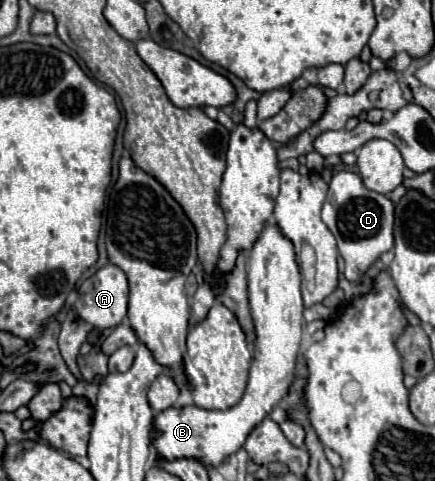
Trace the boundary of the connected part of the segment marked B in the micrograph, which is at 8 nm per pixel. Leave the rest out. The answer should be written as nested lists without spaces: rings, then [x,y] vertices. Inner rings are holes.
[[[266,224],[262,228],[248,254],[248,298],[256,328],[256,344],[250,378],[242,400],[222,412],[202,410],[198,406],[168,408],[162,412],[154,424],[154,428],[162,432],[154,440],[158,458],[198,458],[206,464],[222,464],[226,456],[234,454],[244,444],[250,430],[254,430],[254,426],[268,416],[272,406],[286,396],[294,380],[300,350],[304,304],[300,296],[300,270],[296,264],[294,246],[276,224]]]

